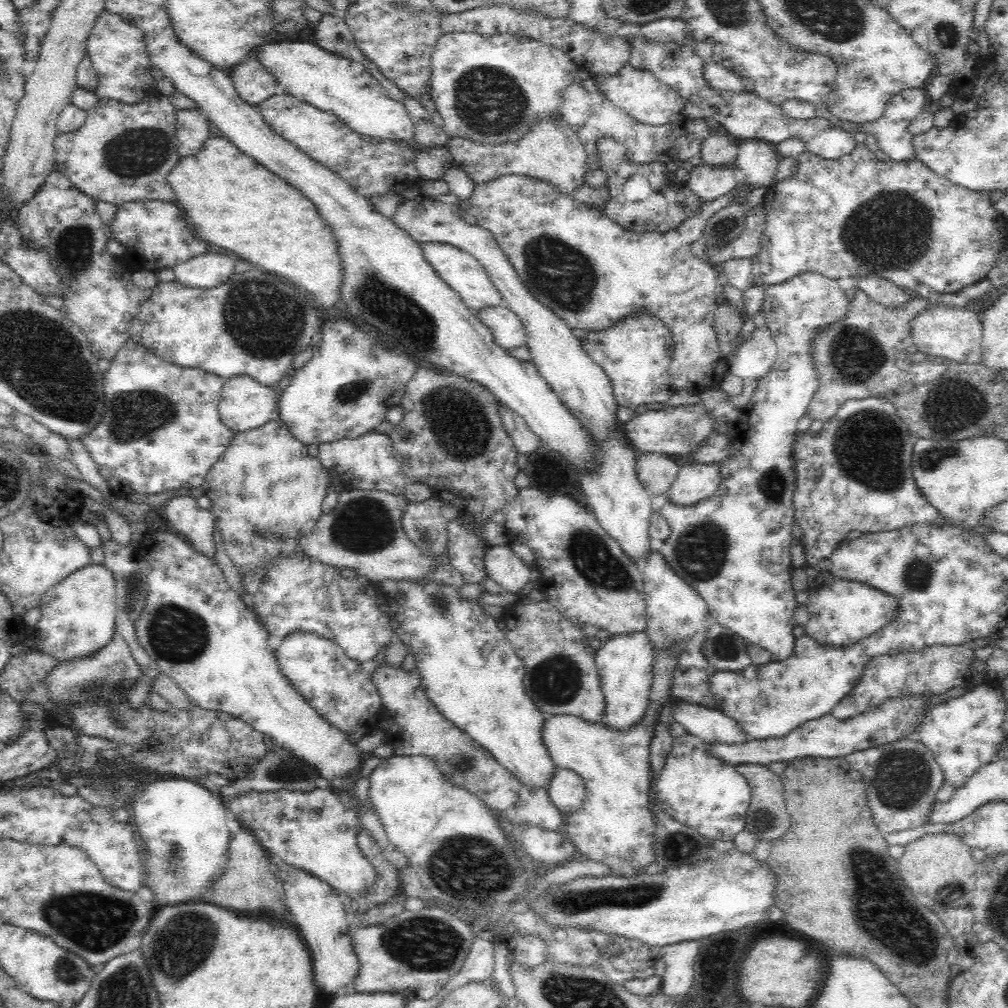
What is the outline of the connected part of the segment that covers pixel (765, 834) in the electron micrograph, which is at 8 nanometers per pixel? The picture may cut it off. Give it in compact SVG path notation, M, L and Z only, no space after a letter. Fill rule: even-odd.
M738 765L737 771L748 781L751 790L751 803L745 818L745 829L755 834L759 840L775 841L790 828L791 816L785 805L784 787L779 774L767 765Z

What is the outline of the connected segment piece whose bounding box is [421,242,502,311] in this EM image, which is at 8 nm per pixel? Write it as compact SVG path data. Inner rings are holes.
M424 242L421 244L426 262L436 274L462 299L467 307L474 311L500 304L501 292L488 278L484 267L471 255L445 242Z

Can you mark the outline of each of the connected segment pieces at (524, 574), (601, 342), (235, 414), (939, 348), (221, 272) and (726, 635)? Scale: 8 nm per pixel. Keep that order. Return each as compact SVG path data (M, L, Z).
M490 546L484 557L485 573L500 585L502 592L520 594L529 582L530 567L512 550L512 546Z
M646 311L628 315L606 330L584 334L581 347L606 371L620 407L636 409L652 403L668 405L677 392L669 377L673 356L672 335L658 317Z
M235 376L225 380L218 413L222 424L234 434L248 432L279 420L279 391L275 387L263 386L249 376Z
M938 305L922 311L911 322L911 340L920 352L953 363L980 363L983 322L970 309Z
M204 253L174 266L175 281L195 289L209 289L228 282L236 260L222 253Z
M714 623L704 632L702 655L708 662L711 674L719 671L739 672L751 665L746 646L747 640Z

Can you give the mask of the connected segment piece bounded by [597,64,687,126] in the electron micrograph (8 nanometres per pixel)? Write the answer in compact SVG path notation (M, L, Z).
M629 64L613 77L602 77L597 84L605 92L606 98L629 114L634 120L652 126L666 124L676 120L685 120L685 98L675 90L662 84L652 73L643 71Z

